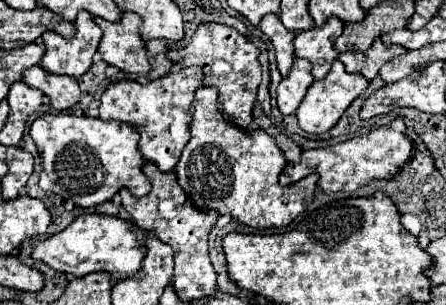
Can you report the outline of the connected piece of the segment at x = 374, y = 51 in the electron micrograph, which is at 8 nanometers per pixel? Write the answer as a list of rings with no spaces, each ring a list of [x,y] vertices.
[[[377,38],[369,50],[365,50],[365,52],[343,52],[337,56],[337,60],[343,62],[347,72],[361,72],[367,80],[373,80],[385,62],[389,62],[393,56],[399,56],[403,52],[405,52],[403,46],[397,46],[397,44],[385,46]]]

